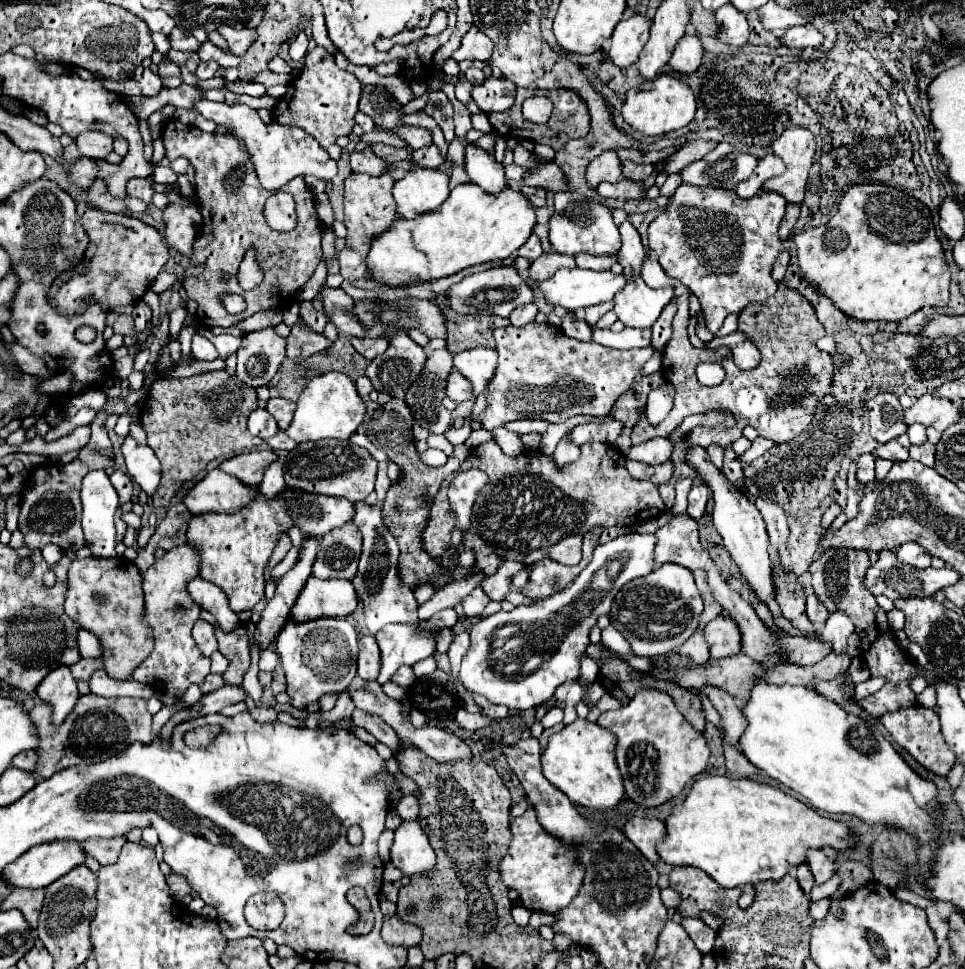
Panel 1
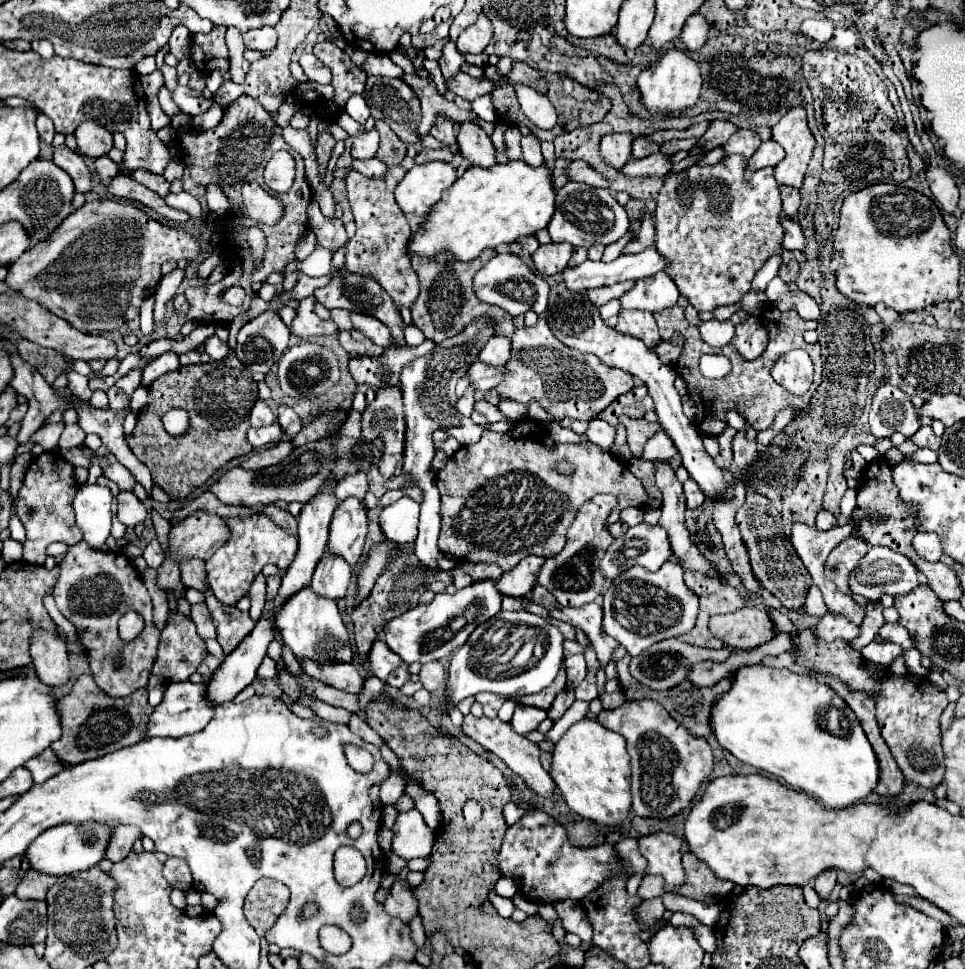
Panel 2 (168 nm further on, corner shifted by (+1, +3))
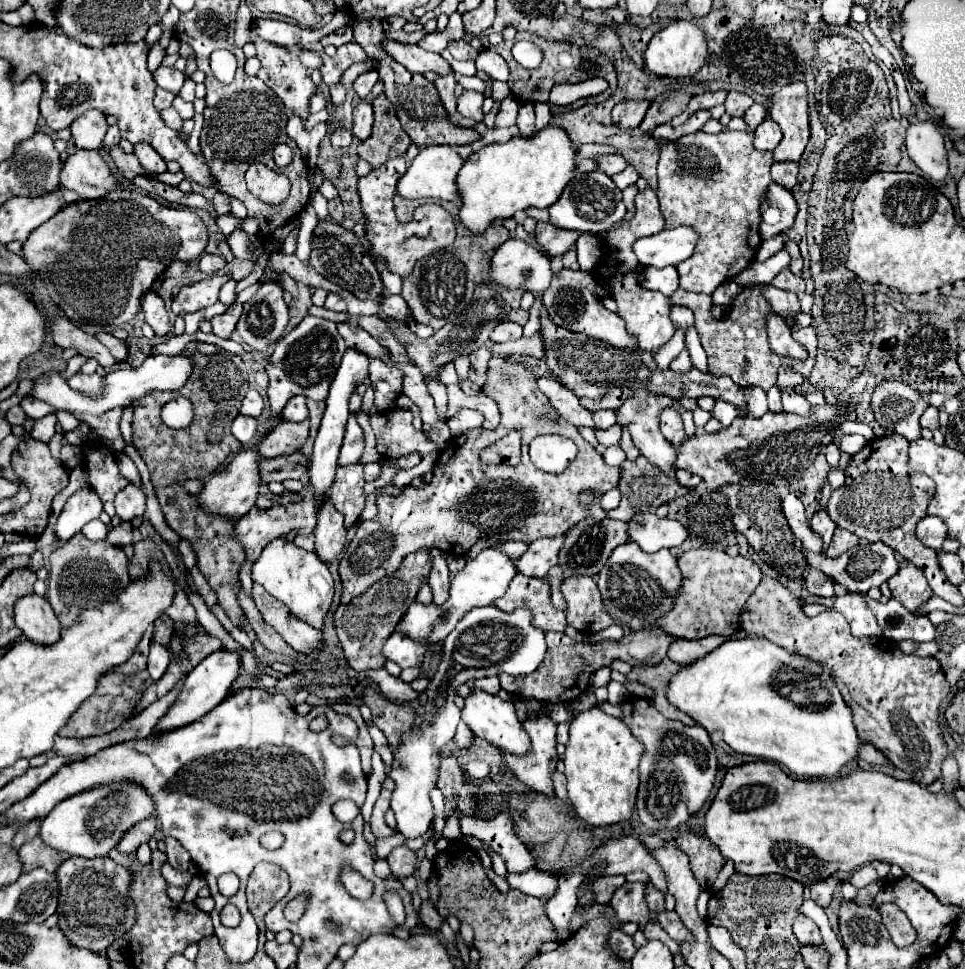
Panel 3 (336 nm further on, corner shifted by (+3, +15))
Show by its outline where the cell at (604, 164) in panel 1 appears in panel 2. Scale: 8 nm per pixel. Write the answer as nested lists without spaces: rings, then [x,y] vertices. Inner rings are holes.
[[[606,134],[600,142],[600,156],[610,166],[620,170],[630,158],[632,136],[630,134]]]

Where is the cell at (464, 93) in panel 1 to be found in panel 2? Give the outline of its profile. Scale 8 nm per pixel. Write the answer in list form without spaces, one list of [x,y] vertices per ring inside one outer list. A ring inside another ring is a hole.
[[[448,42],[448,44],[444,46],[442,58],[440,58],[440,70],[442,70],[444,78],[446,78],[446,80],[452,80],[452,78],[460,72],[460,68],[462,68],[464,62],[466,62],[466,60],[464,60],[464,56],[454,48],[454,42]]]

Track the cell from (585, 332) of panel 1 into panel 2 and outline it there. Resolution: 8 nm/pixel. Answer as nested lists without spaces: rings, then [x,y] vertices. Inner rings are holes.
[[[558,294],[556,298],[552,298],[548,310],[548,324],[550,330],[554,332],[554,336],[558,336],[558,340],[562,344],[566,344],[568,348],[580,350],[580,352],[590,352],[596,354],[606,366],[614,366],[620,370],[630,372],[632,376],[640,378],[642,382],[646,382],[650,396],[654,400],[656,406],[656,414],[658,414],[658,422],[664,428],[664,432],[672,438],[674,446],[678,448],[680,456],[682,456],[682,466],[688,470],[690,478],[700,486],[700,490],[706,494],[708,500],[712,502],[722,502],[722,500],[730,500],[730,490],[732,484],[726,480],[722,468],[714,462],[714,458],[710,458],[702,446],[702,434],[698,432],[698,428],[694,428],[694,422],[688,420],[682,412],[682,402],[680,402],[680,394],[674,388],[674,380],[676,380],[676,372],[674,368],[662,364],[658,360],[658,356],[646,348],[642,344],[642,340],[632,338],[632,336],[622,336],[620,332],[616,332],[614,328],[606,326],[604,320],[600,318],[598,310],[592,306],[592,302],[586,298],[586,294]]]

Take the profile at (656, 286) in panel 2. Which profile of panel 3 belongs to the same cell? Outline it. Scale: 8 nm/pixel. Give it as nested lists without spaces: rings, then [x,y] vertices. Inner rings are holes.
[[[650,266],[644,270],[644,276],[640,276],[640,282],[648,290],[656,290],[666,296],[672,296],[672,292],[678,288],[678,272],[674,266],[668,266],[664,270]]]

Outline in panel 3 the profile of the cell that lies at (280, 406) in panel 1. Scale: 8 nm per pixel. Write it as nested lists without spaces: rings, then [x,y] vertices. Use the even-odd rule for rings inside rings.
[[[294,396],[284,412],[282,412],[282,418],[284,420],[292,420],[292,422],[302,422],[302,420],[308,420],[308,406],[306,406],[306,396]]]

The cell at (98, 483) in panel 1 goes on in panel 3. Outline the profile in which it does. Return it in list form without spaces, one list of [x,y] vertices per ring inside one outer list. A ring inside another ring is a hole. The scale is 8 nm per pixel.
[[[88,486],[80,488],[66,500],[64,510],[56,520],[54,534],[60,540],[68,540],[76,532],[80,532],[84,524],[98,518],[100,514],[102,514],[102,504],[100,504],[100,498],[96,496],[96,492],[92,492],[92,488],[88,488]]]

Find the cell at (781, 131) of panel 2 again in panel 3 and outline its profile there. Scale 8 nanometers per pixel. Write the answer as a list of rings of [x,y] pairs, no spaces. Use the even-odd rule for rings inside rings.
[[[792,82],[780,88],[770,98],[770,118],[776,124],[780,124],[782,134],[784,134],[782,142],[772,152],[774,160],[776,162],[784,162],[784,160],[798,162],[810,138],[806,84]]]

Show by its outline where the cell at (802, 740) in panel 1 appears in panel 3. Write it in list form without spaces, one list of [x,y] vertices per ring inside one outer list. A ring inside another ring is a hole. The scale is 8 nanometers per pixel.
[[[766,638],[728,640],[704,658],[682,666],[668,682],[666,698],[698,726],[706,728],[708,734],[722,732],[722,740],[734,752],[776,762],[796,778],[832,780],[840,774],[846,762],[856,758],[860,748],[860,740],[852,724],[852,712],[844,704],[834,680],[824,676],[816,662],[792,654]]]

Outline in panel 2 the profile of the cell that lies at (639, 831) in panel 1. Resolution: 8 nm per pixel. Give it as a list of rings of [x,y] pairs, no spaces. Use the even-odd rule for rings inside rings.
[[[656,832],[638,838],[640,854],[648,860],[648,874],[660,874],[666,880],[666,890],[674,890],[684,882],[684,868],[680,862],[682,838],[670,832]]]

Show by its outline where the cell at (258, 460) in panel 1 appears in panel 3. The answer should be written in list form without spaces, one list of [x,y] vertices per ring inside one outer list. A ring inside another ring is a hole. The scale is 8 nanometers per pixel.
[[[280,420],[278,426],[260,442],[260,454],[264,458],[276,458],[284,454],[294,454],[302,450],[308,438],[308,422],[288,422]]]

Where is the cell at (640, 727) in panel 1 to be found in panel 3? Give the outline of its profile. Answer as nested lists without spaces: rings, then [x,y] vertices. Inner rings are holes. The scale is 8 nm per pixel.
[[[628,698],[622,704],[622,710],[624,710],[624,718],[622,720],[628,724],[632,734],[646,748],[646,754],[640,760],[640,788],[638,788],[638,802],[636,802],[638,816],[640,816],[642,824],[648,830],[652,830],[652,832],[678,828],[692,814],[696,816],[700,812],[700,808],[704,806],[704,802],[708,800],[708,796],[710,796],[710,792],[714,788],[714,780],[716,780],[716,754],[714,754],[714,746],[712,746],[712,742],[708,738],[708,732],[704,732],[704,728],[700,728],[700,726],[684,726],[680,722],[666,720],[652,706],[652,702],[644,700],[644,698]]]

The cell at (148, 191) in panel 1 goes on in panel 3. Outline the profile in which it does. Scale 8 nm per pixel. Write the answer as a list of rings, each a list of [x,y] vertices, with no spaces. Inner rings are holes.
[[[146,142],[136,144],[136,146],[134,146],[134,154],[138,156],[140,164],[142,164],[144,168],[148,168],[148,172],[160,174],[160,172],[166,170],[166,162],[160,158],[160,154],[158,154],[150,144],[146,144]]]

